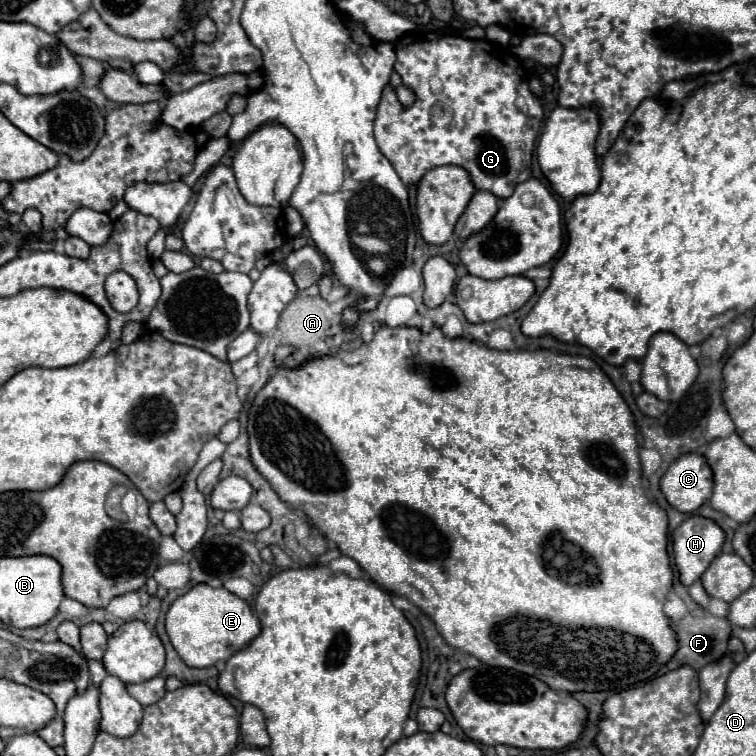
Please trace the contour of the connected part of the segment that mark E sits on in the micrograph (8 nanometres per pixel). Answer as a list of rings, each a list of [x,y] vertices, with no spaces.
[[[198,584],[174,600],[166,614],[166,632],[174,650],[188,666],[208,668],[218,660],[228,660],[234,652],[248,646],[260,634],[260,622],[250,606],[224,586],[212,588],[208,584]]]

